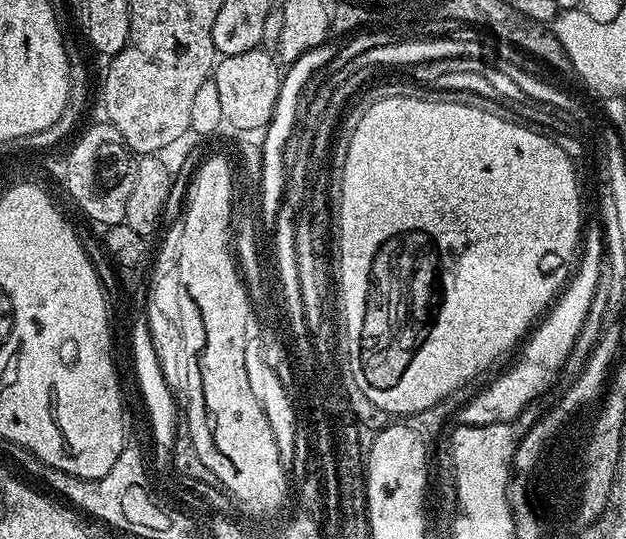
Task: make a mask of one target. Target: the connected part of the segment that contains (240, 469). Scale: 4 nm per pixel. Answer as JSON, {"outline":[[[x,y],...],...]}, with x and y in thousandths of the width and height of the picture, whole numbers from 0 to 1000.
{"outline":[[[335,288],[316,312],[308,312],[294,388],[307,388],[310,395],[307,406],[297,406],[300,432],[294,432],[291,447],[291,518],[297,518],[297,532],[304,532],[304,547],[316,555],[323,592],[329,592],[329,666],[323,666],[323,681],[316,681],[316,688],[323,688],[323,696],[316,696],[316,711],[304,718],[304,777],[296,790],[319,853],[345,878],[355,904],[375,928],[380,924],[399,941],[438,952],[444,926],[450,926],[452,881],[446,874],[447,840],[441,840],[441,811],[435,811],[428,774],[422,774],[422,759],[415,759],[415,744],[409,744],[403,729],[403,714],[396,714],[396,685],[390,685],[390,670],[396,664],[393,635],[403,616],[403,568],[371,456],[367,404],[374,399],[374,365],[377,373],[377,317],[367,312],[358,289]]]}

